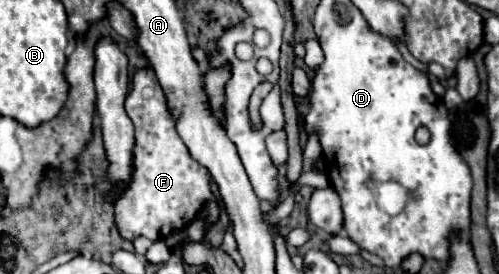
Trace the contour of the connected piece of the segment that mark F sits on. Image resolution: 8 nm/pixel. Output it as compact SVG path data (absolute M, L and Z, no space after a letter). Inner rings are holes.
M143 68L133 78L133 90L129 92L129 118L135 126L135 148L133 148L133 174L131 180L125 184L125 190L121 190L119 198L115 200L115 226L125 240L135 240L137 236L145 236L149 240L163 240L169 236L171 230L175 230L175 214L180 210L199 212L204 203L211 198L210 183L212 181L209 172L195 162L189 156L189 150L181 142L179 134L175 132L175 122L167 110L163 90L155 78L155 72L151 68Z

